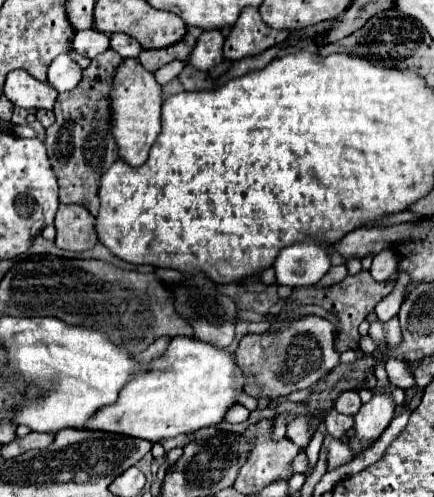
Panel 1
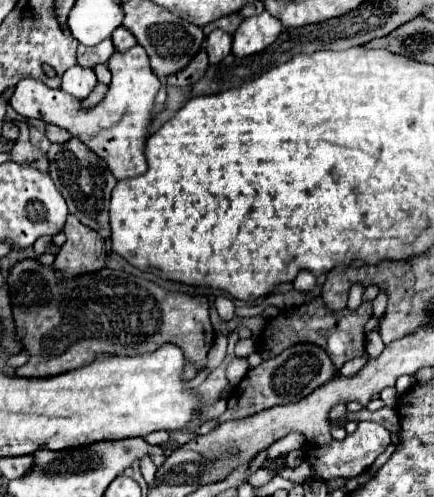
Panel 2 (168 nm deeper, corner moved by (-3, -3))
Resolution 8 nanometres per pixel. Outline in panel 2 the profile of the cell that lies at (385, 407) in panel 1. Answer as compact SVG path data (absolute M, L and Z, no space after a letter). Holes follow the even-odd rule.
M361 421L357 431L351 437L345 437L343 441L331 441L329 445L321 447L309 447L305 451L305 461L309 461L311 465L311 479L317 481L329 481L329 479L353 479L357 475L361 475L365 469L369 469L373 465L373 461L387 449L387 445L391 443L391 433L379 425L379 423L371 423L371 421Z

